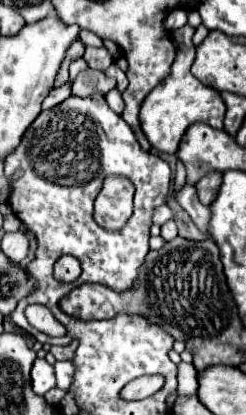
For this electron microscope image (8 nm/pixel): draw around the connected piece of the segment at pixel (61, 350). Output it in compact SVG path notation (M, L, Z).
M71 342L69 346L51 346L49 352L55 356L55 360L69 360L69 358L73 358L75 348L77 348L77 344Z

